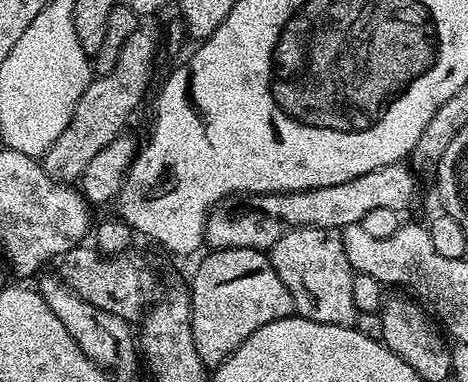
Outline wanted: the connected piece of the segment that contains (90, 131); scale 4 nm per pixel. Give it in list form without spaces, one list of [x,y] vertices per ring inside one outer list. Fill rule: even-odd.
[[[147,27],[136,29],[134,35],[126,39],[126,47],[122,47],[122,55],[118,55],[114,71],[96,77],[88,84],[86,91],[82,91],[82,99],[78,99],[78,107],[74,107],[74,115],[70,115],[70,123],[66,123],[66,131],[62,131],[62,135],[50,143],[42,158],[44,169],[53,180],[79,182],[94,155],[98,155],[102,147],[125,132],[124,124],[131,119],[132,112],[148,93],[148,84],[152,81],[152,60],[155,57],[155,35]]]

